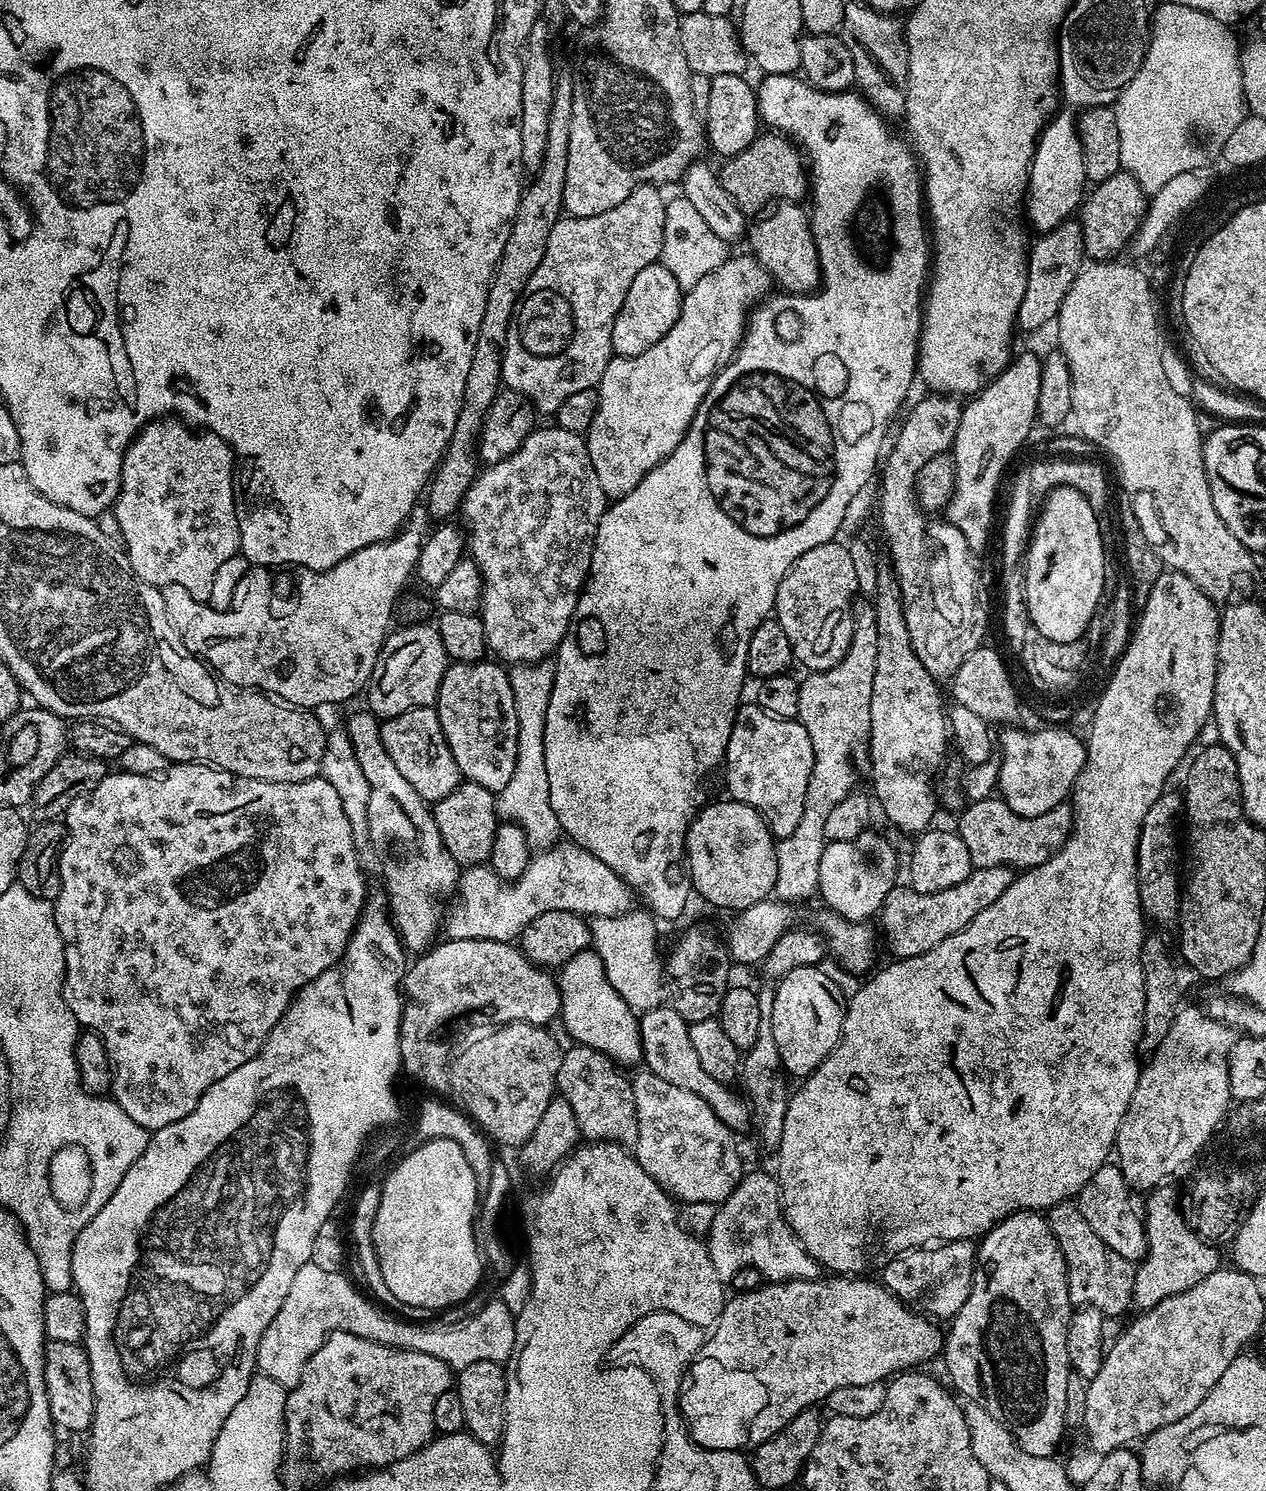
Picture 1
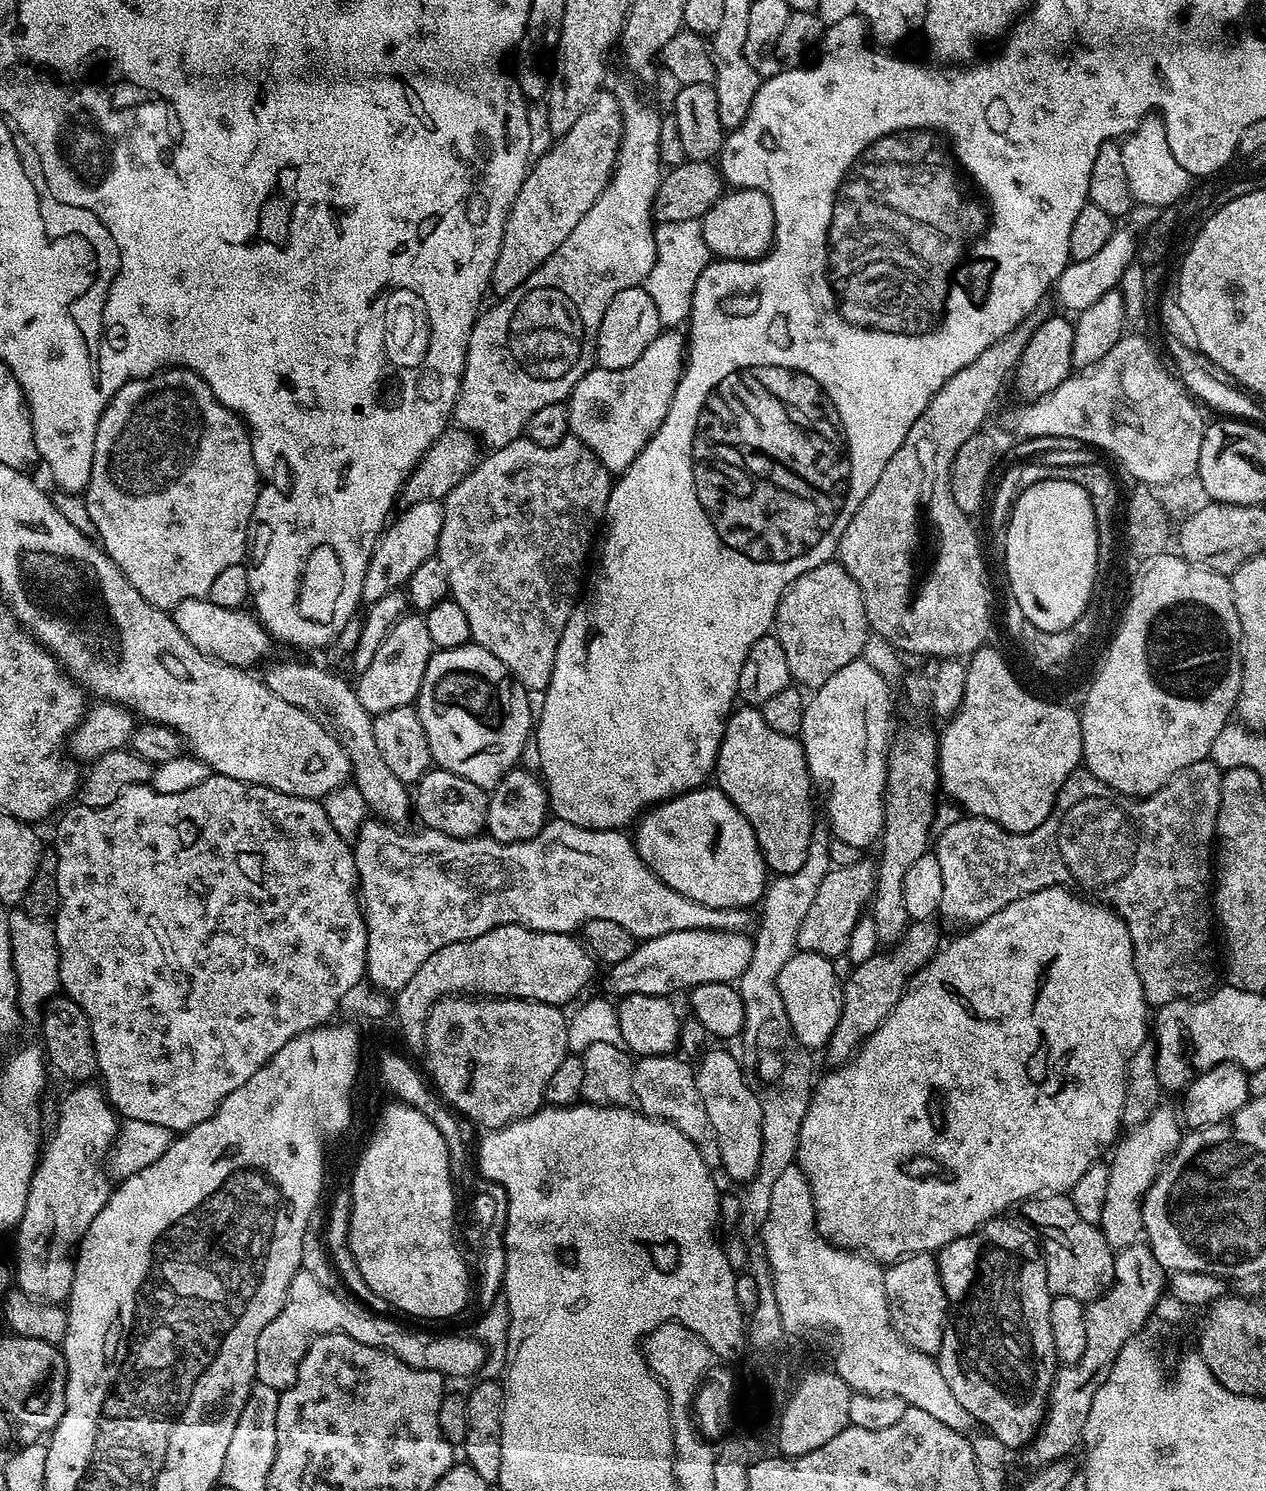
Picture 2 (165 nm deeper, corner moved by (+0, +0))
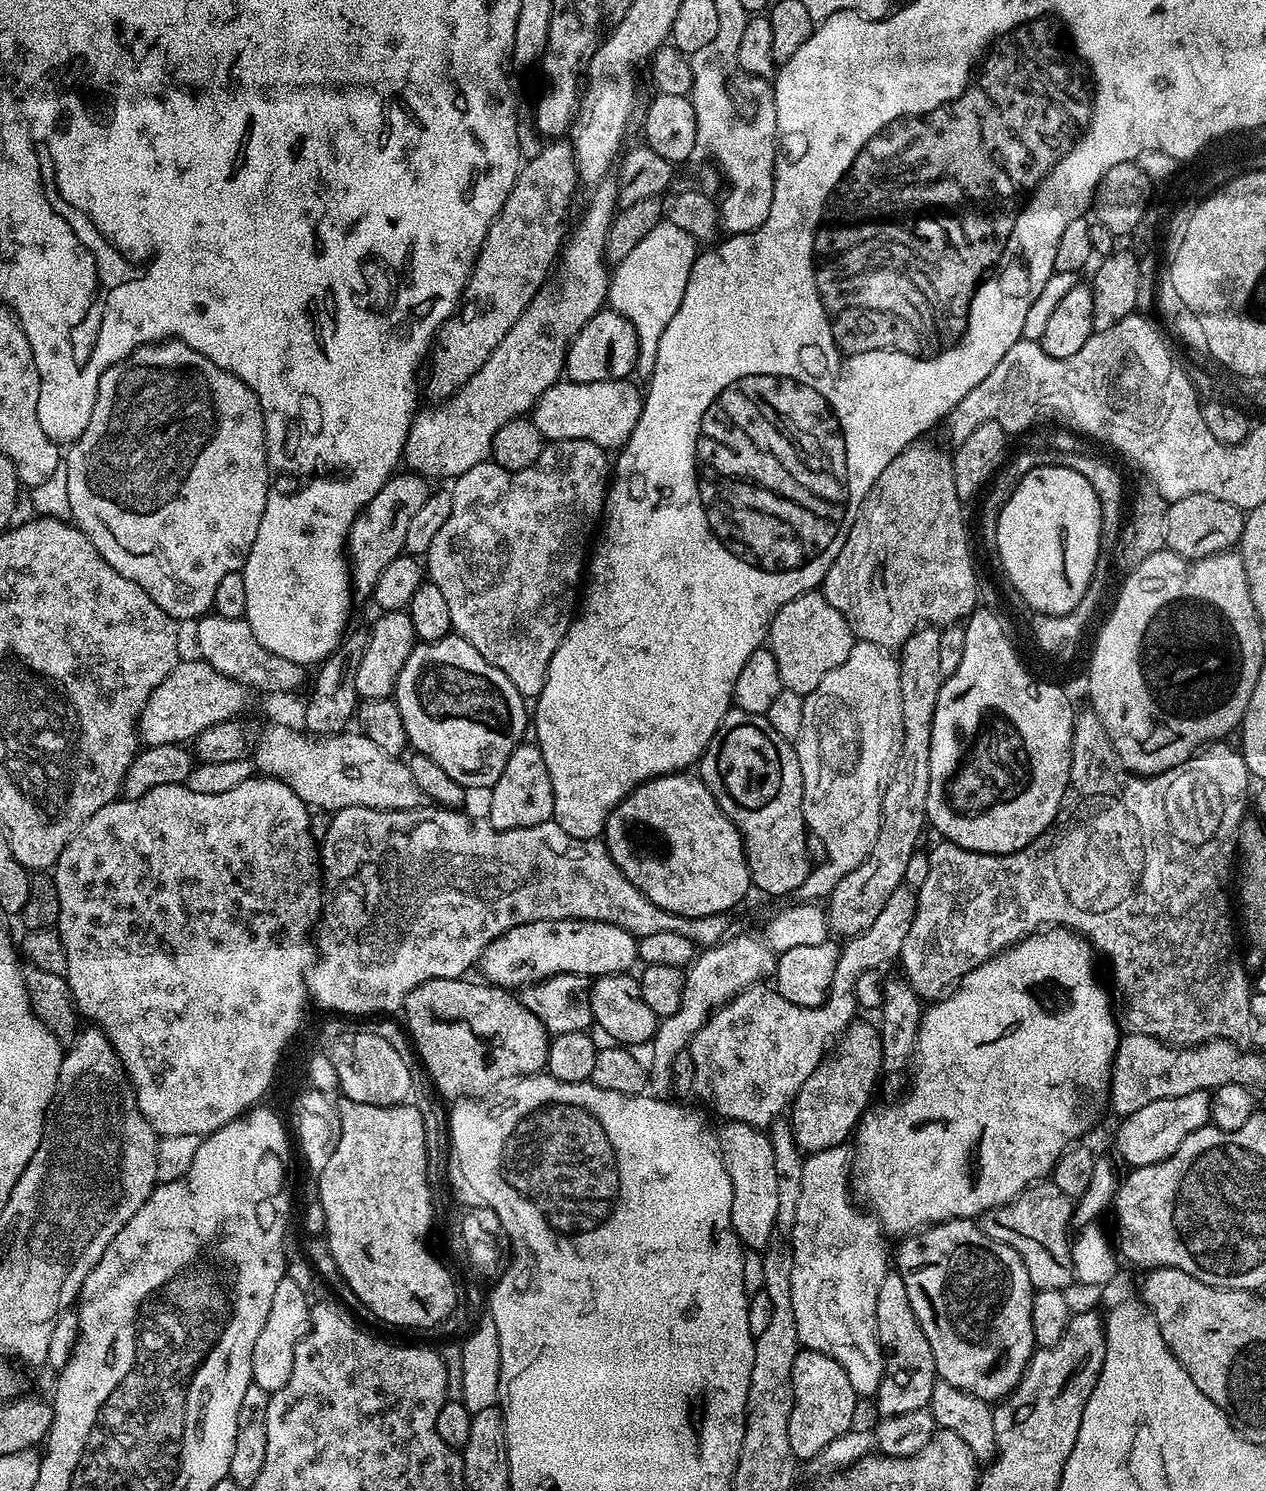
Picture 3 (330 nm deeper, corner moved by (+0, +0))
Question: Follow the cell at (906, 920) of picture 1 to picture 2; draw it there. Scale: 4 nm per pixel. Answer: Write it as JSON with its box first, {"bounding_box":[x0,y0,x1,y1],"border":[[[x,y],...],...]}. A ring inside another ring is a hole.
{"bounding_box":[826,920,941,1066],"border":[[[918,920],[909,923],[904,931],[904,937],[895,944],[891,950],[879,950],[866,962],[857,964],[851,969],[848,980],[843,981],[844,997],[842,998],[842,1014],[838,1018],[838,1026],[834,1026],[834,1034],[830,1034],[826,1045],[826,1053],[839,1066],[856,1055],[857,1048],[863,1044],[864,1039],[898,1006],[908,981],[936,955],[941,947],[940,932],[935,928],[932,920]]]}

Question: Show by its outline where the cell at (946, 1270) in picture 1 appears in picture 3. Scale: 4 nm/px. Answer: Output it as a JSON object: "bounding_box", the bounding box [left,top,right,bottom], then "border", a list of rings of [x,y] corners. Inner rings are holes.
{"bounding_box":[874,1270,938,1418],"border":[[[890,1270],[882,1278],[882,1287],[878,1289],[878,1310],[876,1311],[876,1337],[880,1351],[884,1354],[884,1377],[874,1397],[879,1415],[884,1418],[905,1416],[919,1408],[927,1408],[930,1394],[938,1379],[934,1366],[934,1354],[914,1310],[910,1308],[910,1297],[906,1295],[906,1285],[902,1278]]]}

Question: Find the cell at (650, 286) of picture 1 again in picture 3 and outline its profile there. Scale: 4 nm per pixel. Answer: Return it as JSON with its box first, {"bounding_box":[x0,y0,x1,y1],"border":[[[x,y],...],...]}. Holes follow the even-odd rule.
{"bounding_box":[564,306,639,384],"border":[[[605,306],[586,322],[586,326],[582,326],[582,330],[578,330],[570,342],[564,363],[564,376],[576,384],[622,380],[637,371],[636,359],[639,353],[638,334],[632,323],[622,318],[622,314],[615,312],[611,306]]]}

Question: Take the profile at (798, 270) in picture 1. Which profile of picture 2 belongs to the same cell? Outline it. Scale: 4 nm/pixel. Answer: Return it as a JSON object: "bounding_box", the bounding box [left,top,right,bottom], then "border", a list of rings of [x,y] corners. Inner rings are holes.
{"bounding_box":[699,188,774,260],"border":[[[757,188],[728,190],[699,219],[709,253],[721,260],[760,260],[768,254],[774,238],[774,206]]]}

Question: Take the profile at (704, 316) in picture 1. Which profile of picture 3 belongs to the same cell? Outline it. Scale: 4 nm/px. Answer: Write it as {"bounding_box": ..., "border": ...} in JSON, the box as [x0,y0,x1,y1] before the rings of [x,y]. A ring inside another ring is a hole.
{"bounding_box":[530,378,644,450],"border":[[[625,378],[576,384],[573,380],[561,379],[536,399],[530,419],[544,435],[545,441],[585,440],[605,450],[619,450],[628,443],[640,412],[644,409],[643,395],[639,391],[636,393],[632,382]]]}

